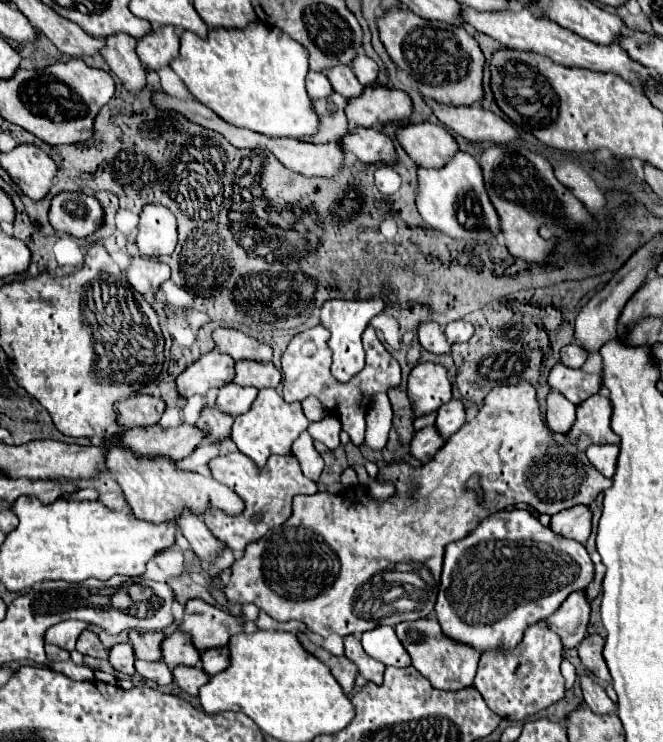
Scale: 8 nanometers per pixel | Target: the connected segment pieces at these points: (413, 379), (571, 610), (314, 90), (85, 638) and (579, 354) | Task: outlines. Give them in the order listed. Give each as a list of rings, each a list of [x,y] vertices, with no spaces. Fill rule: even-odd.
[[[418,363],[408,377],[408,397],[416,417],[436,411],[452,399],[448,373],[438,363]]]
[[[584,593],[568,595],[568,599],[560,605],[556,613],[546,621],[548,629],[552,629],[560,639],[564,649],[574,649],[586,635],[586,625],[590,619],[590,603]]]
[[[310,71],[306,83],[308,83],[308,93],[312,95],[312,99],[324,99],[324,97],[328,97],[328,95],[334,93],[332,83],[330,83],[330,79],[326,77],[326,73]]]
[[[90,629],[82,631],[78,641],[76,641],[76,649],[82,653],[82,655],[92,655],[92,657],[102,657],[104,655],[104,645],[100,643],[98,635]]]
[[[570,343],[570,345],[566,345],[566,347],[560,349],[560,361],[562,361],[566,367],[578,369],[578,367],[582,367],[582,363],[586,361],[586,357],[588,357],[588,353],[586,353],[578,343]]]

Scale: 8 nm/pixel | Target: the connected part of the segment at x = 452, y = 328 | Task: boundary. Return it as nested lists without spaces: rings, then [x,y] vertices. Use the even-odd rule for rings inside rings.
[[[452,321],[446,325],[444,329],[446,337],[450,343],[460,343],[460,341],[468,341],[472,337],[472,325],[466,321]]]

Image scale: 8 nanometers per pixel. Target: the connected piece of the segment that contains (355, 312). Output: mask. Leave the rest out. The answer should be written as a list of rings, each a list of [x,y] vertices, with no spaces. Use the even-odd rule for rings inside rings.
[[[328,299],[324,301],[322,309],[320,309],[320,325],[326,327],[330,331],[330,339],[328,339],[328,347],[334,353],[334,363],[332,363],[332,375],[338,381],[348,381],[352,379],[362,367],[364,367],[364,349],[362,349],[362,333],[368,327],[370,319],[374,315],[378,315],[384,309],[382,299],[354,299],[354,301],[346,301],[346,299]]]

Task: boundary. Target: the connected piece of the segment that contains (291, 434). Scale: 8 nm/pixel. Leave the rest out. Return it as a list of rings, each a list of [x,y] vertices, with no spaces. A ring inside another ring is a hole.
[[[260,389],[260,393],[258,393],[256,401],[252,403],[250,411],[246,411],[246,413],[242,413],[242,415],[236,417],[234,427],[232,427],[232,441],[236,443],[236,447],[238,447],[240,453],[248,455],[258,467],[264,467],[266,459],[268,459],[272,453],[276,453],[276,455],[292,455],[292,443],[298,439],[298,435],[300,435],[302,431],[308,429],[308,425],[310,425],[310,421],[308,421],[308,417],[306,417],[304,411],[302,411],[300,401],[286,403],[286,401],[282,399],[282,395],[278,395],[276,389]]]

